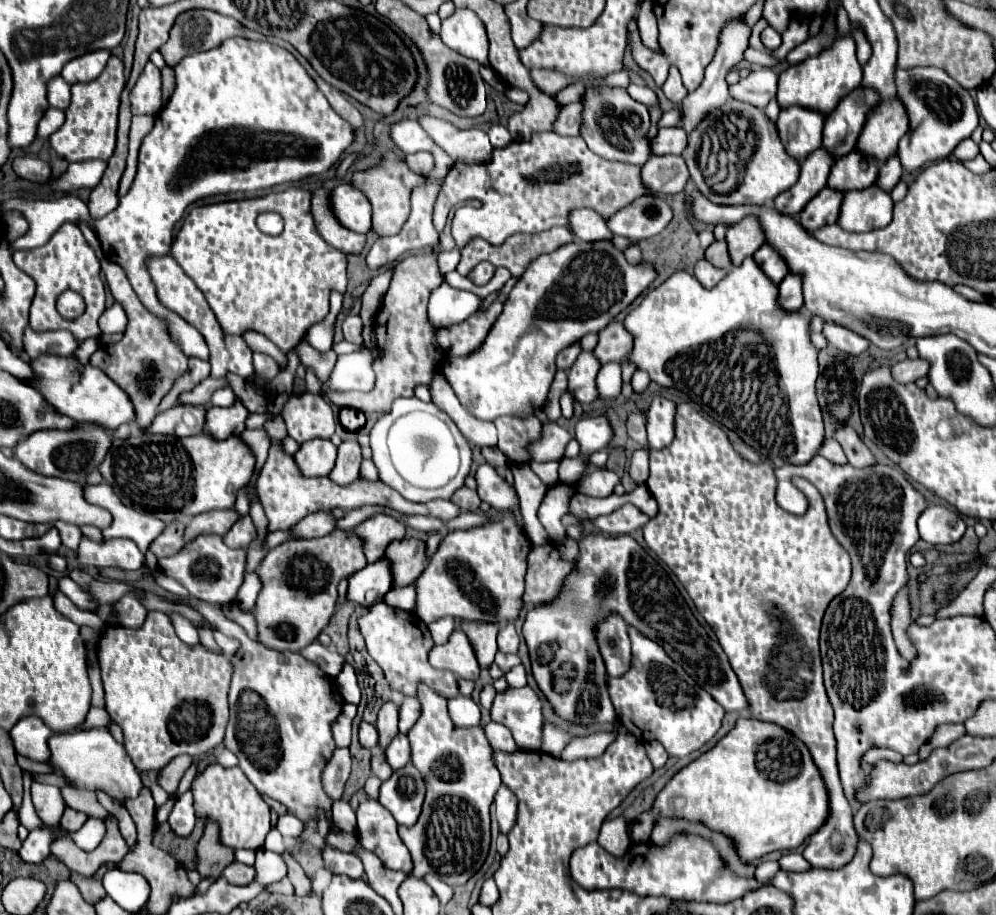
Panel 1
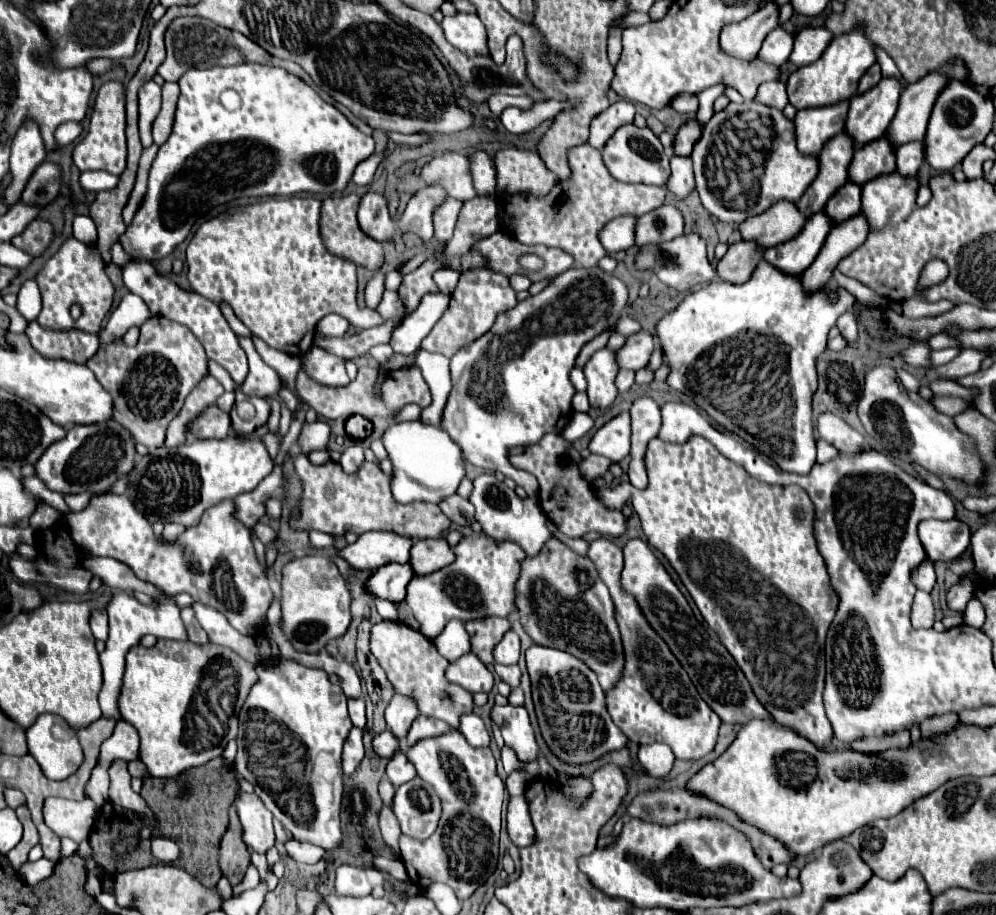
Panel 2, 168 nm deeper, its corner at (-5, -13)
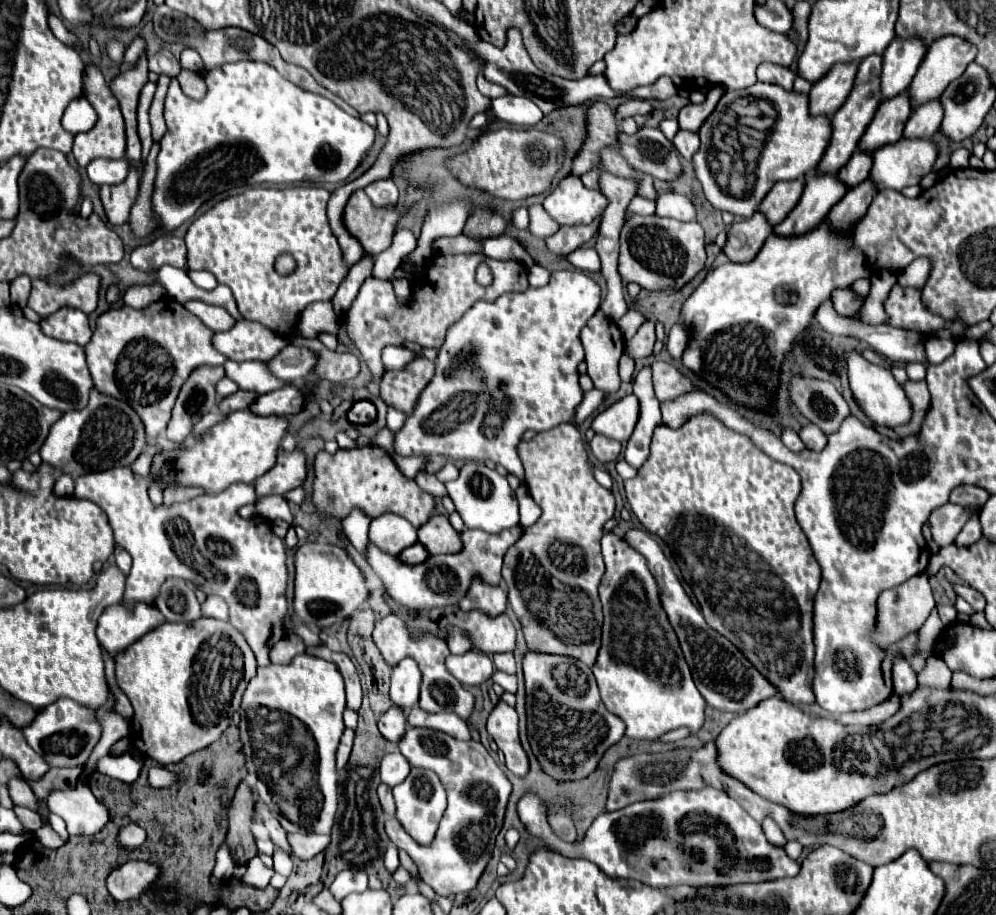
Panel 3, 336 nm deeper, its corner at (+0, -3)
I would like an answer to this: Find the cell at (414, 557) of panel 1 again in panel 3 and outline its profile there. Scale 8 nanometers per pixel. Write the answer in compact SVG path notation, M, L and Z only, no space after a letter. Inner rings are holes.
M435 514L429 522L421 526L417 530L417 536L429 554L453 554L463 548L459 532L455 532L449 520L439 514Z

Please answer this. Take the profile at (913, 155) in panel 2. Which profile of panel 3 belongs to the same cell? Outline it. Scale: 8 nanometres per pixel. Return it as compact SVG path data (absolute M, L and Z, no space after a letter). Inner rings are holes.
M937 100L927 102L911 112L903 130L903 138L907 140L931 138L937 132L939 124L941 124L941 106L937 106Z

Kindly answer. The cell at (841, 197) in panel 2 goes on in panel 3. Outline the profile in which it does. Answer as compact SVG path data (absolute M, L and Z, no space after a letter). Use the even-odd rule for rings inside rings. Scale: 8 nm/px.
M853 154L851 160L839 170L837 180L843 182L847 188L859 186L863 180L867 180L869 176L869 166L871 166L871 158L865 158L865 154Z

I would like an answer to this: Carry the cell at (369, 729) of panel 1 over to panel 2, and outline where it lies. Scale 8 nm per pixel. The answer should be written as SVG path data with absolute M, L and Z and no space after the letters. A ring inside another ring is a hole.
M382 732L374 738L374 752L382 758L392 758L400 750L400 742L392 732Z

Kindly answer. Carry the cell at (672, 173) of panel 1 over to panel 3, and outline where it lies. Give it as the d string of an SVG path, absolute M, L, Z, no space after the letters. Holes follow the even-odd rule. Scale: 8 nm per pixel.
M679 130L677 136L673 138L673 146L677 148L677 152L679 152L685 160L691 160L691 156L695 154L695 150L697 150L697 146L699 146L699 138L697 138L695 132L689 134L689 132Z

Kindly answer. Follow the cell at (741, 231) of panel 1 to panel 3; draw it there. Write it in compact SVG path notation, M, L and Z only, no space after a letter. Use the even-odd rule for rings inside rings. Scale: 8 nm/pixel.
M789 180L789 182L777 182L769 194L763 198L759 212L765 214L767 222L771 226L777 226L777 222L783 222L787 214L797 206L801 194L803 194L803 180Z

